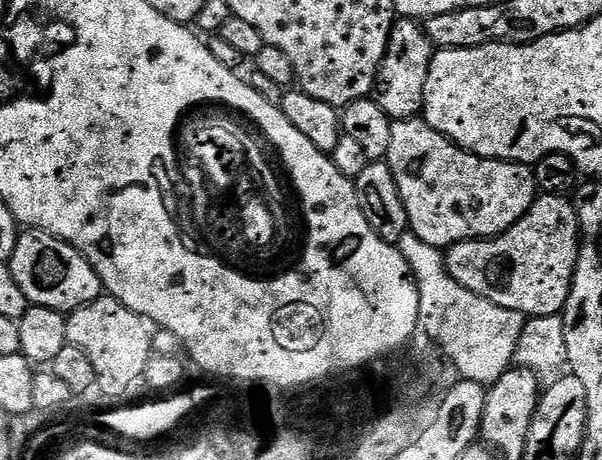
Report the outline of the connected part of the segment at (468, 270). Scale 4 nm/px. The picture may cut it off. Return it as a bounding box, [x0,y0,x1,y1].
[444,193,580,319]

